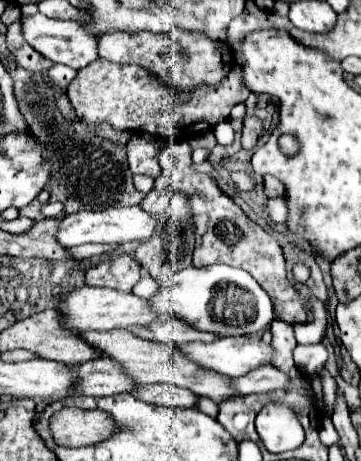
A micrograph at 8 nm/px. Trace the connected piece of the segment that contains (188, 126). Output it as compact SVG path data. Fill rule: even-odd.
M96 59L72 79L66 89L66 95L70 99L72 111L86 125L108 123L116 131L146 131L152 135L188 141L196 133L214 129L214 125L226 121L230 117L230 109L236 103L244 103L250 91L244 85L240 69L232 67L232 71L218 85L200 85L190 93L188 101L182 101L176 97L178 93L174 93L172 87L158 81L144 67L118 65L104 59ZM180 121L182 131L174 131L180 127Z

